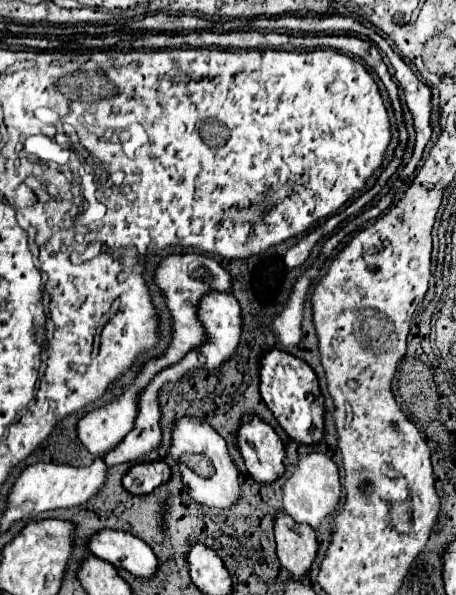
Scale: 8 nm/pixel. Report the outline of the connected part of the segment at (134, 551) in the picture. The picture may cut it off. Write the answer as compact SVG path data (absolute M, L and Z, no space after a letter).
M99 531L91 537L89 549L95 557L109 561L115 567L123 567L135 577L153 579L159 575L159 557L141 539L123 531Z

